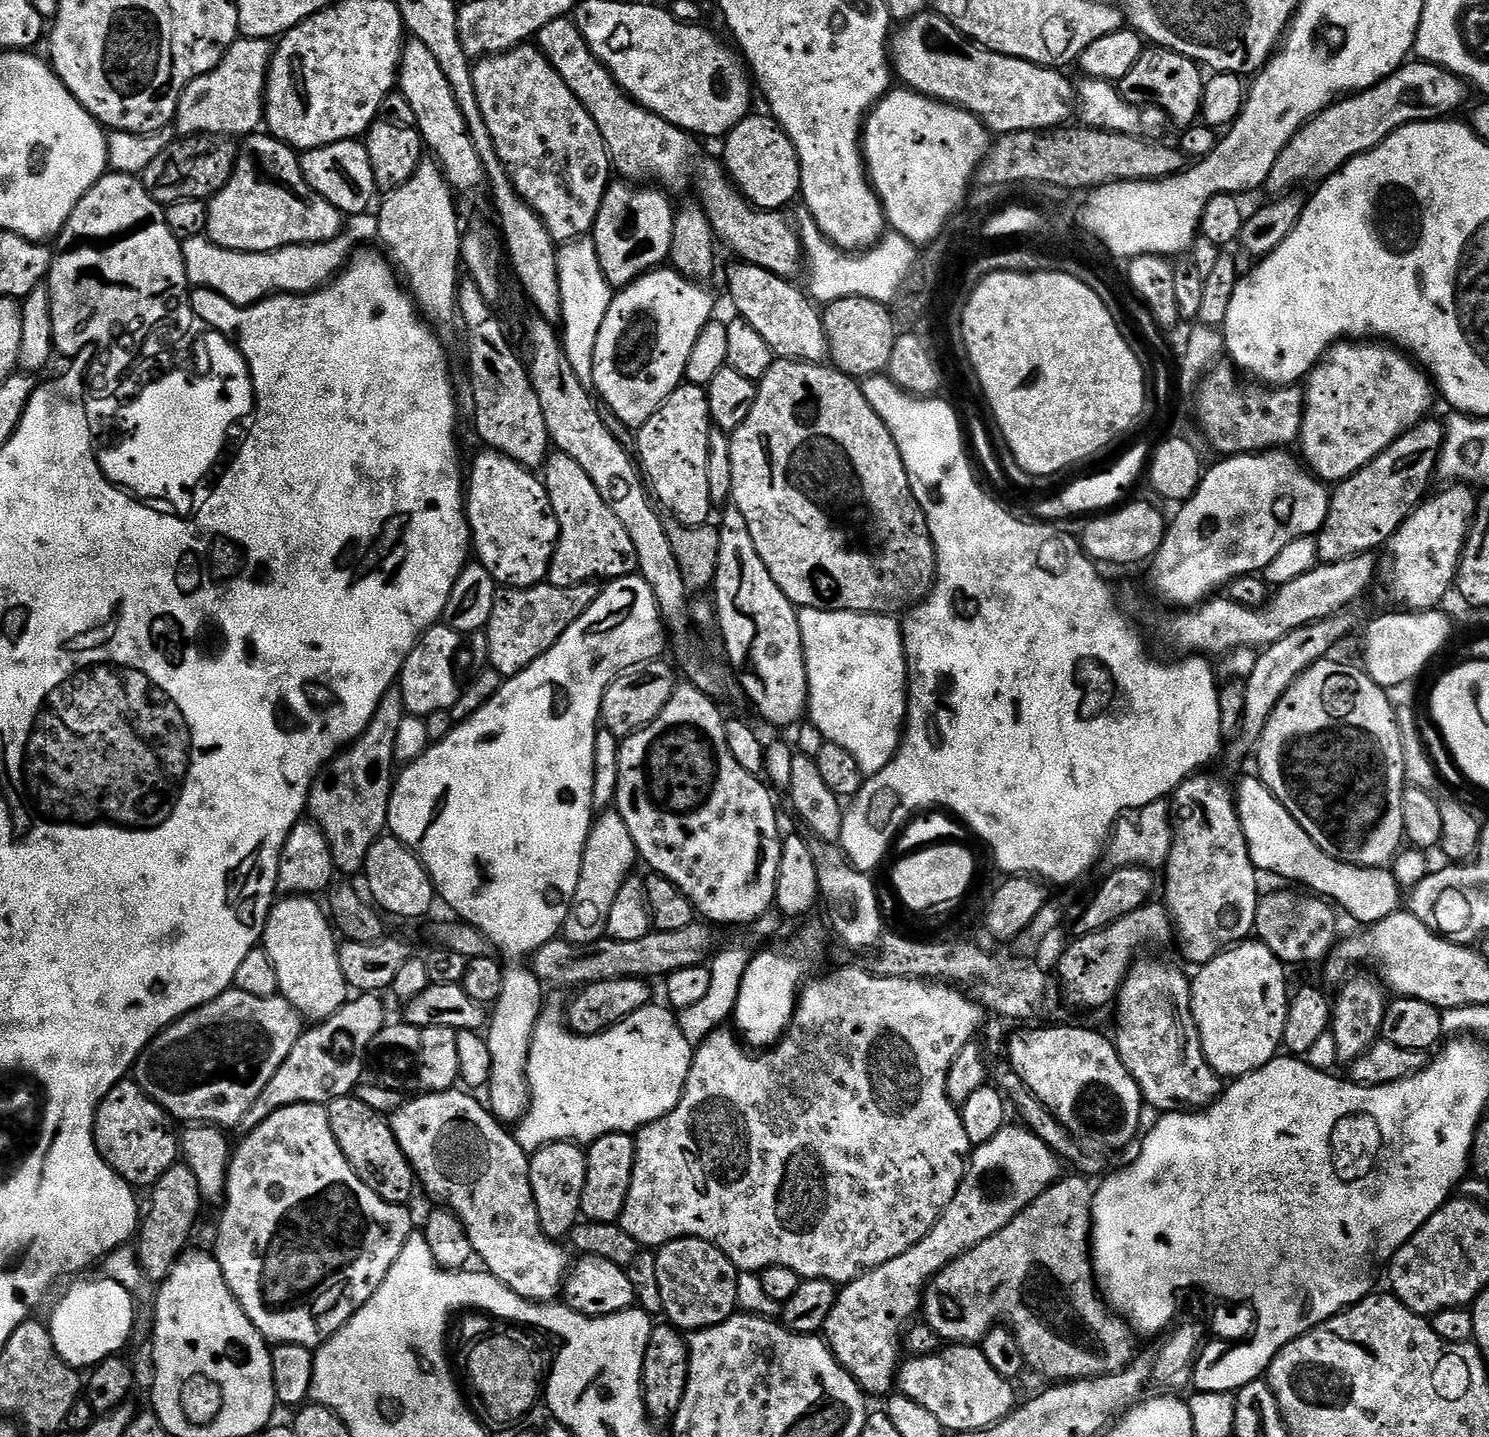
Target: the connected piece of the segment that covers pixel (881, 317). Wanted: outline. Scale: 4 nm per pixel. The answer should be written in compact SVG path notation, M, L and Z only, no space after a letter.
M857 296L838 298L823 309L822 315L828 339L828 355L839 371L860 382L869 376L887 373L898 335L898 325L888 304Z

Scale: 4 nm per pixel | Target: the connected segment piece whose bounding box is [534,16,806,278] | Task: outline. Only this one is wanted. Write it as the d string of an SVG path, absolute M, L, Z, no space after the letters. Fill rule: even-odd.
M563 16L554 18L554 22L546 22L546 26L542 26L542 30L536 33L534 40L540 52L552 63L554 70L558 70L558 74L562 74L562 82L566 82L566 86L570 86L570 90L574 90L574 98L578 98L590 114L590 118L594 118L602 138L608 143L608 156L612 159L613 169L619 175L621 172L624 175L621 177L625 181L655 182L661 189L675 194L675 192L687 190L688 168L692 168L693 174L696 175L696 192L700 195L697 196L698 203L704 207L704 213L710 218L710 226L716 233L717 241L724 243L725 240L740 255L737 257L741 261L754 266L762 266L762 270L770 270L785 278L796 278L799 272L801 275L806 257L804 246L800 243L800 233L794 227L793 221L791 224L784 217L785 213L780 210L765 212L759 208L753 208L748 199L736 189L736 185L728 179L723 163L719 159L711 160L710 157L700 153L701 141L693 133L684 132L678 126L666 122L666 118L646 110L631 96L625 94L616 79L612 77L612 71L590 50L590 46L584 41L578 30L575 19Z

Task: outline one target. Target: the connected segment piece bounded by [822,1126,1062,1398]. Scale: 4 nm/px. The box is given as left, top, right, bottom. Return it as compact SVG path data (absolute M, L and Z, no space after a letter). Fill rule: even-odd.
M1005 1126L1001 1132L994 1134L994 1138L990 1138L990 1142L975 1145L968 1161L968 1169L964 1171L964 1177L950 1206L916 1245L898 1258L871 1268L857 1280L852 1280L839 1289L836 1305L834 1310L830 1310L830 1318L824 1323L822 1336L836 1356L836 1361L856 1379L856 1383L869 1397L884 1398L893 1391L898 1380L898 1365L902 1360L902 1333L921 1315L924 1294L936 1275L959 1256L998 1234L1019 1212L1026 1210L1030 1202L1037 1200L1046 1189L1061 1179L1061 1158L1027 1128L1015 1127Z

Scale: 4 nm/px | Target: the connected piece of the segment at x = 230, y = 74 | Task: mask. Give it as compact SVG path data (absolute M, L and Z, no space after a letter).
M237 38L214 70L197 76L186 86L178 102L175 131L181 137L247 138L253 135L264 118L264 91L273 51L272 40Z

